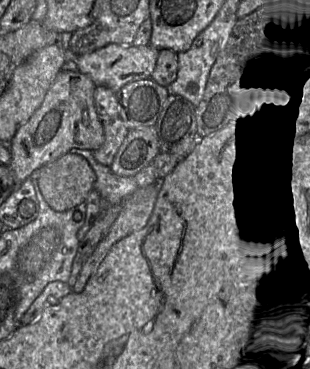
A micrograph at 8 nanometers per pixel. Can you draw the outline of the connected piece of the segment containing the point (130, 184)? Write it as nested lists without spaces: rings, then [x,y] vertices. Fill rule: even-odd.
[[[72,149],[69,153],[77,154],[87,160],[96,175],[94,189],[100,194],[103,204],[123,204],[125,199],[138,189],[134,176],[117,176],[110,166],[99,163],[93,156],[93,151]]]

